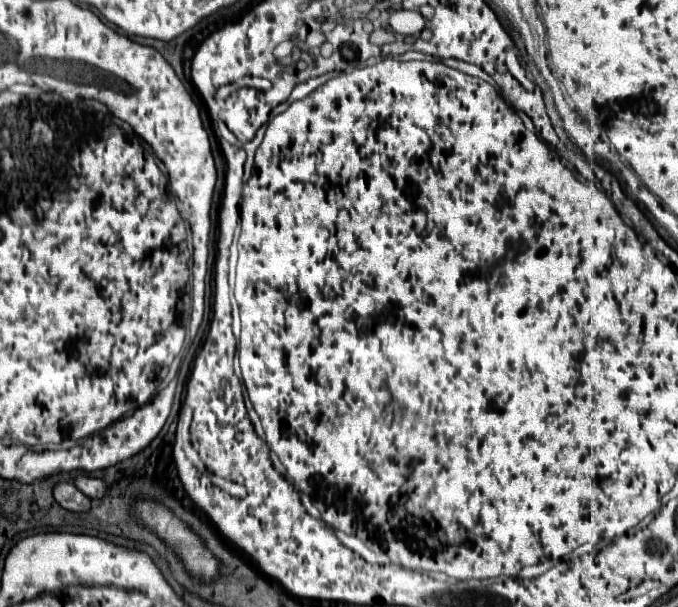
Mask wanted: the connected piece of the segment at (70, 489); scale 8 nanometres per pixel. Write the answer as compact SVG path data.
M58 483L54 489L54 499L68 511L88 511L92 507L92 499L78 491L72 483Z

